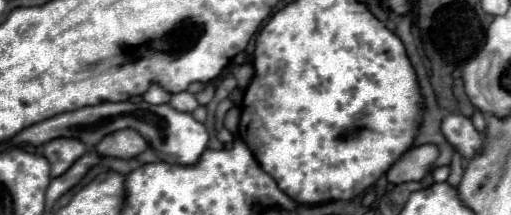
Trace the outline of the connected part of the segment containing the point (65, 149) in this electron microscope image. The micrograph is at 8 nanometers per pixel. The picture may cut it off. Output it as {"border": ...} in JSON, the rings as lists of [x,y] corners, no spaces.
{"border":[[[55,138],[43,144],[43,156],[51,164],[51,176],[61,176],[79,156],[83,156],[87,146],[83,142],[75,142],[75,138]]]}

